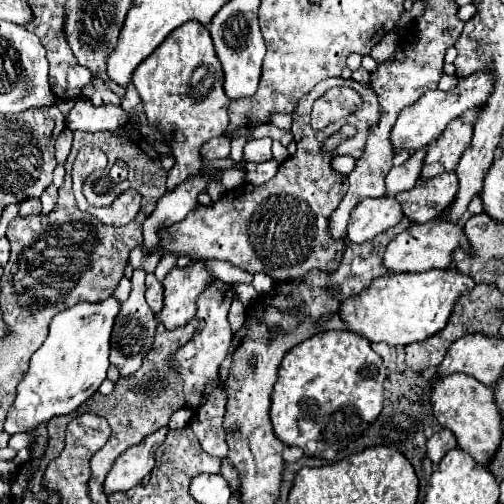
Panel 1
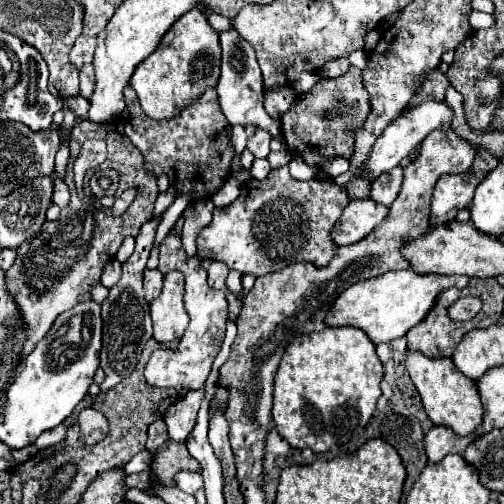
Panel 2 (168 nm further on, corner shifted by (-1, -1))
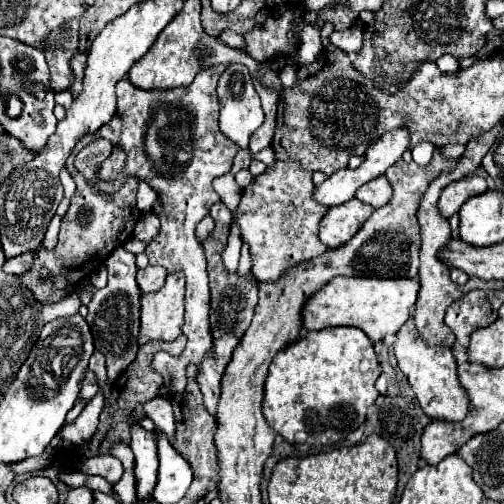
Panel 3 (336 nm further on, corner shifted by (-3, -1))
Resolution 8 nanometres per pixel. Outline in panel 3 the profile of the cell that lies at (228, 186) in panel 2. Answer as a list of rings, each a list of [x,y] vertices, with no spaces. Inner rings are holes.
[[[216,202],[210,208],[210,216],[216,222],[216,228],[212,234],[202,242],[206,258],[208,258],[208,278],[210,278],[210,332],[212,332],[212,350],[204,356],[204,362],[198,368],[198,384],[204,396],[204,406],[210,414],[216,412],[216,402],[220,398],[220,380],[224,374],[226,364],[230,362],[232,350],[238,346],[240,338],[244,336],[246,328],[250,326],[250,320],[254,316],[254,308],[258,304],[258,280],[248,272],[246,276],[240,276],[238,272],[226,270],[222,262],[222,250],[226,248],[226,238],[232,222],[232,214],[222,202]]]

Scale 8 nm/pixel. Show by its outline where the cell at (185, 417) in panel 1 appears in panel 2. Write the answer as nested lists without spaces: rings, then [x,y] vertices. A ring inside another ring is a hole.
[[[158,420],[158,422],[150,424],[150,428],[148,428],[148,440],[146,440],[146,450],[156,450],[166,440],[168,440],[168,428],[166,428],[164,420]]]

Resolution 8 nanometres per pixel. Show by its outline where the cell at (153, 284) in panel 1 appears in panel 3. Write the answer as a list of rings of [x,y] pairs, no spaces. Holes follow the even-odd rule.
[[[148,266],[136,274],[138,288],[142,292],[158,292],[164,286],[166,270],[162,266]]]

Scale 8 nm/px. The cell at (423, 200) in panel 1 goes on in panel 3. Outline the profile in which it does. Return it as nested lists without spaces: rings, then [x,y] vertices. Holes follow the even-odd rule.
[[[468,176],[462,180],[456,180],[452,184],[448,184],[438,200],[438,210],[444,218],[450,218],[452,214],[456,214],[460,210],[460,206],[478,194],[484,194],[488,190],[488,184],[484,178],[480,176]]]

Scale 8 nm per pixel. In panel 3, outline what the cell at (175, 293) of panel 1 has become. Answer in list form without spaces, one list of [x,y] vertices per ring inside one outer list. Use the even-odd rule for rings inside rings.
[[[184,274],[166,276],[162,290],[140,296],[140,346],[150,340],[174,340],[184,324]]]

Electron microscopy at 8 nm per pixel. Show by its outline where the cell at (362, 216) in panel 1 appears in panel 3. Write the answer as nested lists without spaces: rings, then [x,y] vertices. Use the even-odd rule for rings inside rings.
[[[356,198],[330,208],[320,220],[320,242],[326,244],[328,248],[338,248],[340,244],[346,244],[356,234],[356,230],[360,230],[360,226],[372,212],[372,208],[364,206]]]

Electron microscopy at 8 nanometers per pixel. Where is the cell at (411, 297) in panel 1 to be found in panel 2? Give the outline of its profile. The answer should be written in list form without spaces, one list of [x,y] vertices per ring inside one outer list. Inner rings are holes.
[[[394,270],[386,272],[376,278],[360,280],[358,284],[350,286],[338,296],[338,302],[334,302],[326,324],[330,326],[356,326],[364,330],[374,344],[392,342],[396,338],[406,336],[410,328],[424,322],[424,318],[430,314],[430,310],[438,302],[438,294],[442,290],[448,290],[452,286],[466,288],[468,276],[420,276],[412,270]]]

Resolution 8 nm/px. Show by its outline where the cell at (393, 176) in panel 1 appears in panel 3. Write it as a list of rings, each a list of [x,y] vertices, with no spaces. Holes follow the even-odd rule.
[[[378,176],[378,178],[366,182],[356,192],[354,198],[364,202],[364,204],[368,204],[368,206],[372,206],[372,208],[380,208],[380,206],[384,206],[388,202],[390,194],[392,194],[392,188],[388,186],[388,180],[384,176]]]

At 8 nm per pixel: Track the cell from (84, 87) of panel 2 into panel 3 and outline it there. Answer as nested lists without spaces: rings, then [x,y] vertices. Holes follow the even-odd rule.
[[[76,52],[70,60],[70,68],[72,68],[74,78],[80,80],[80,82],[84,78],[84,66],[86,66],[86,52]]]

